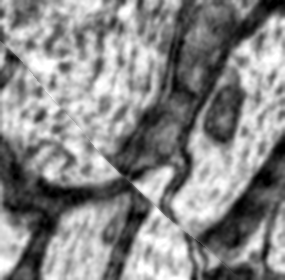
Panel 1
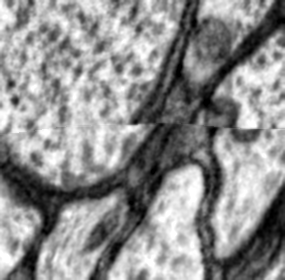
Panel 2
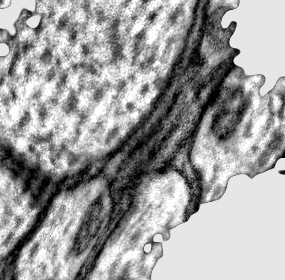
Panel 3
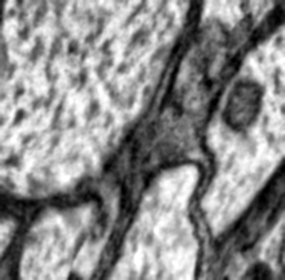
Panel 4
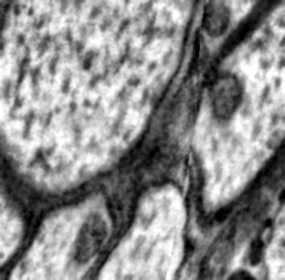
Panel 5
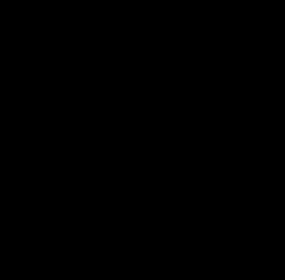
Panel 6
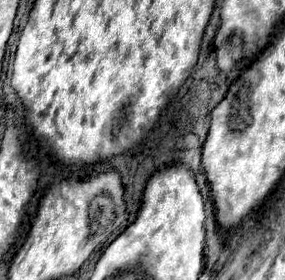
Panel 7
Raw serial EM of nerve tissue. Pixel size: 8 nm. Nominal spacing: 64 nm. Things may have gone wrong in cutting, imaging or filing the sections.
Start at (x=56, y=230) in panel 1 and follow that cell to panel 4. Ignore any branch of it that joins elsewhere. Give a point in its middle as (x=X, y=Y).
(x=52, y=264)

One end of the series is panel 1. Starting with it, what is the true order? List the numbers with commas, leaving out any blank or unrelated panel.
1, 4, 2, 3, 5, 7

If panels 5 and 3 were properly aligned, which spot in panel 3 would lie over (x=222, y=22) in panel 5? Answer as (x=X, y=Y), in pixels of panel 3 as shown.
(x=225, y=34)

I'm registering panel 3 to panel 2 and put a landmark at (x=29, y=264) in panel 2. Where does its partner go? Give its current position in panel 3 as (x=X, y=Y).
(x=14, y=257)

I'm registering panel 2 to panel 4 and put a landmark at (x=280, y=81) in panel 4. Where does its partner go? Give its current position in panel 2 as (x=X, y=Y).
(x=260, y=102)

